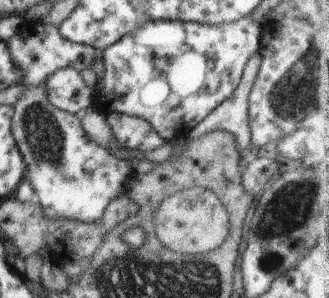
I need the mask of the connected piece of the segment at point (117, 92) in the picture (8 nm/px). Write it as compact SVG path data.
M251 16L216 25L180 20L146 22L103 51L106 73L99 89L93 90L93 108L102 112L110 112L112 108L144 118L164 141L187 137L194 126L235 92L249 59L259 53L261 35L260 23L256 23Z

